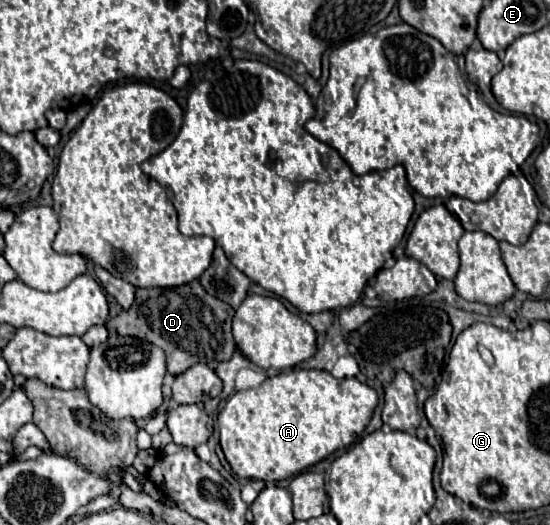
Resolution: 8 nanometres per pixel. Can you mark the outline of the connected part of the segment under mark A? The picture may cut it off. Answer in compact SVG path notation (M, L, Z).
M284 370L278 376L266 378L258 388L234 392L228 398L226 406L218 414L220 446L232 472L240 478L260 478L264 482L292 478L318 464L332 452L354 444L362 430L368 426L376 404L376 390L356 378L338 380L324 370Z

